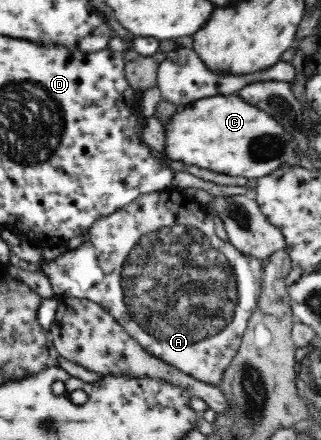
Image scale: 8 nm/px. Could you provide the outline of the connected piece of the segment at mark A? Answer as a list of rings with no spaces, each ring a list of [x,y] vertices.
[[[171,189],[162,191],[161,193],[155,192],[155,194],[139,196],[138,200],[127,204],[125,208],[115,212],[115,214],[94,222],[88,232],[88,240],[76,249],[66,249],[65,252],[53,260],[42,258],[39,262],[31,266],[31,268],[43,272],[49,279],[56,297],[63,299],[66,297],[87,299],[101,305],[149,355],[161,359],[161,361],[179,369],[182,373],[191,375],[205,384],[220,388],[224,372],[235,358],[241,346],[249,319],[253,311],[257,308],[259,292],[261,292],[263,264],[255,257],[239,252],[230,241],[224,242],[219,239],[213,228],[215,228],[213,220],[209,217],[206,208],[199,204],[199,202],[196,202],[193,196],[183,196]]]

